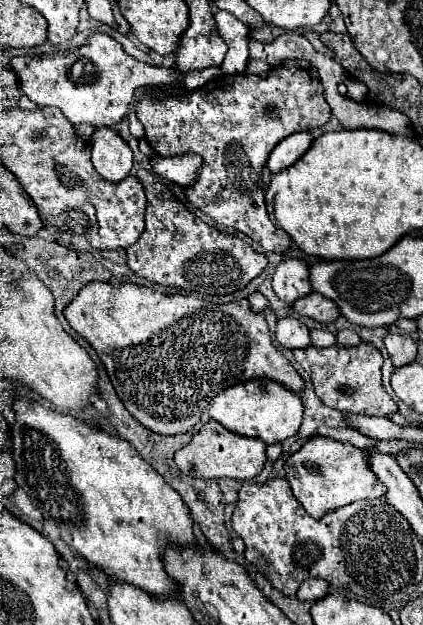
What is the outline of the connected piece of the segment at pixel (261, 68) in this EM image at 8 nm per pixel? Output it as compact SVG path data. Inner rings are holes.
M250 58L250 60L248 60L248 68L246 68L246 72L248 72L248 74L268 76L268 74L270 74L270 70L272 70L272 66L270 66L270 64L266 64L266 62L262 62L262 60L254 60L254 58Z

